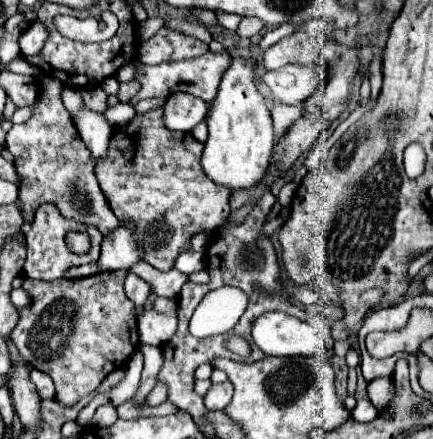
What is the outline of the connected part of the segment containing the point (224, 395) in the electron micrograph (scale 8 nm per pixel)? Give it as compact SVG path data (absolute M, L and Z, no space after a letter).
M231 382L213 384L213 386L207 390L207 394L203 396L205 408L207 408L207 410L223 410L223 406L227 406L227 402L231 402L231 394L233 394Z

